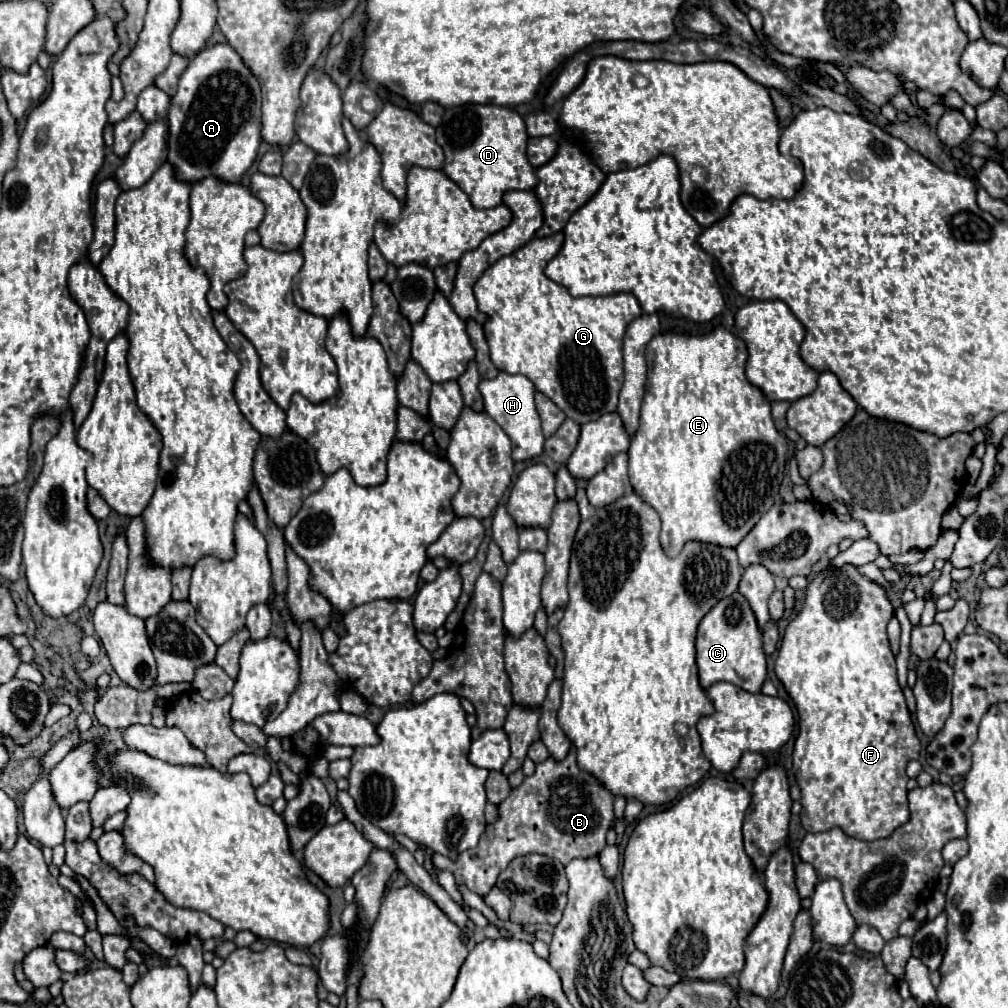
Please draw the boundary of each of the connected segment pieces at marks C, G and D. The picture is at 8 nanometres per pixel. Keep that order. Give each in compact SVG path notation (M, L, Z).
M736 592L720 600L700 622L696 638L696 666L700 686L708 690L714 682L730 682L746 692L760 692L766 680L766 654L762 650L762 632L746 598Z
M552 234L548 238L532 238L516 252L500 258L490 266L474 286L478 310L488 314L484 334L490 346L490 360L494 366L508 374L522 374L532 380L534 388L550 398L570 420L576 424L594 422L600 416L614 412L618 406L618 392L624 382L622 340L632 320L642 314L642 308L634 294L610 294L610 296L582 296L572 298L562 284L544 276L544 266L556 256L564 242L564 234Z
M464 104L456 108L448 108L440 126L436 128L436 142L444 150L444 174L456 182L468 196L474 208L492 208L502 204L502 196L508 190L534 190L536 188L536 174L526 158L526 144L528 134L524 130L524 120L504 106L492 104Z

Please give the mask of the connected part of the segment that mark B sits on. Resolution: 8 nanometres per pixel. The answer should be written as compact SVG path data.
M572 750L562 762L548 758L536 764L536 772L526 776L522 786L514 788L510 796L500 804L500 816L494 824L486 826L476 848L460 854L456 862L434 854L432 862L440 870L450 870L456 882L464 884L472 892L486 896L496 884L496 878L512 858L520 854L544 854L556 858L564 866L574 858L592 858L606 846L606 832L614 818L614 796L580 770L576 764L576 750Z

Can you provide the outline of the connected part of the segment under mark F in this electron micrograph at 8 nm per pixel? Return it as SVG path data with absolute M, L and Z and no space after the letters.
M844 564L840 570L824 568L812 580L812 584L806 588L806 602L804 602L802 610L798 612L798 616L790 622L790 626L784 632L774 670L778 680L784 684L786 692L794 700L796 710L798 710L798 718L800 718L800 724L798 724L800 732L796 736L796 744L794 744L794 752L792 752L792 772L794 772L794 778L796 778L796 782L800 786L800 792L802 792L802 798L800 798L800 804L802 804L800 822L802 822L806 832L826 832L828 828L838 826L838 828L844 830L844 834L848 834L852 838L880 840L880 838L888 838L898 826L906 824L908 818L910 818L908 800L906 800L906 796L908 796L908 790L906 790L906 782L908 782L906 766L908 766L910 760L918 758L922 746L920 746L920 740L916 736L912 714L906 708L904 694L902 694L902 690L898 686L896 660L894 660L894 654L890 650L888 636L886 636L886 626L888 626L892 616L894 616L894 606L888 600L886 592L876 582L870 582L864 576L860 576L858 570L852 564Z

